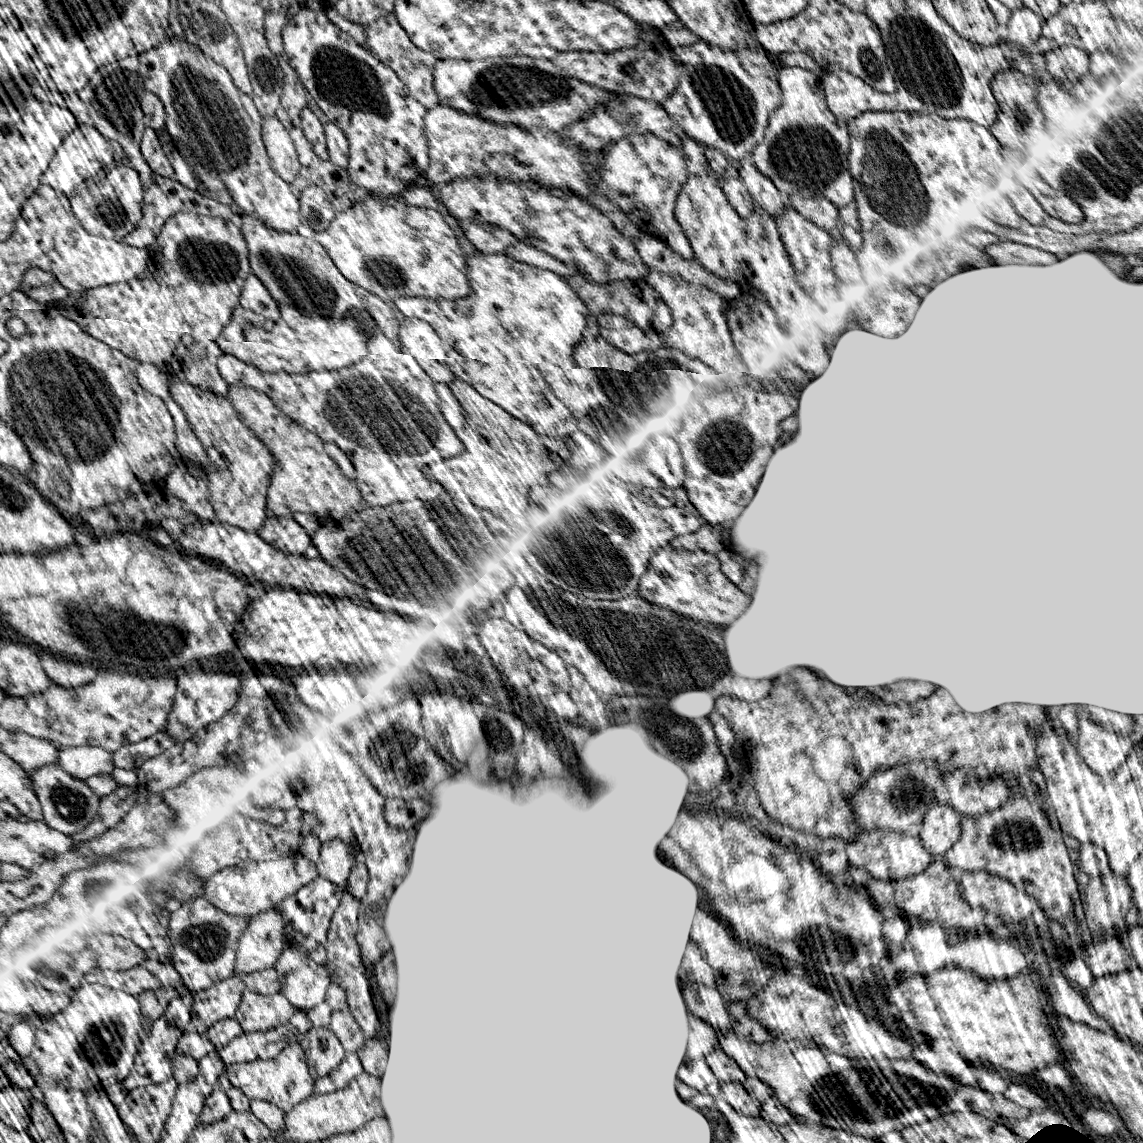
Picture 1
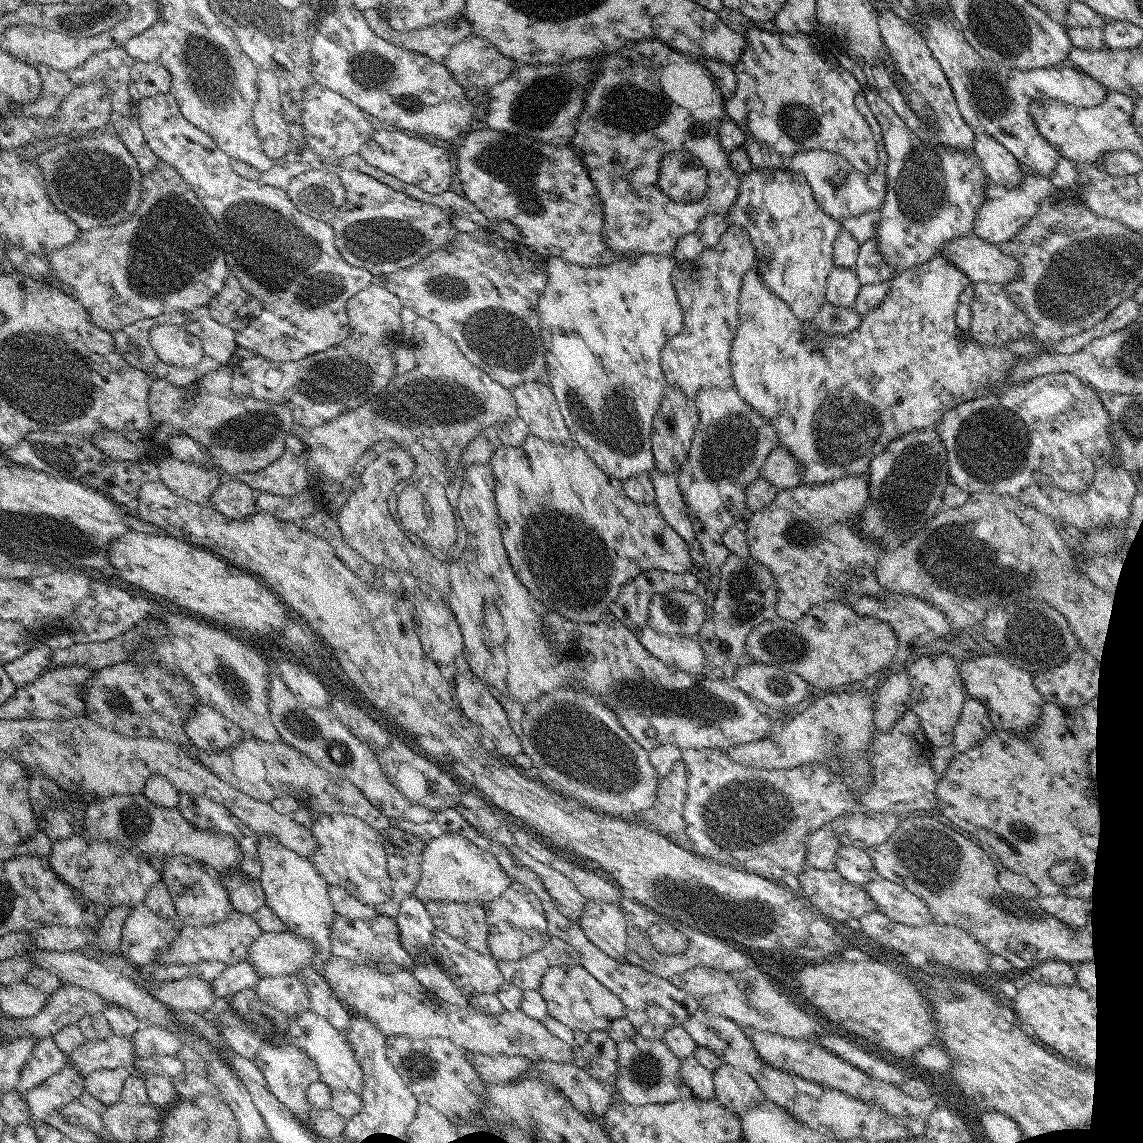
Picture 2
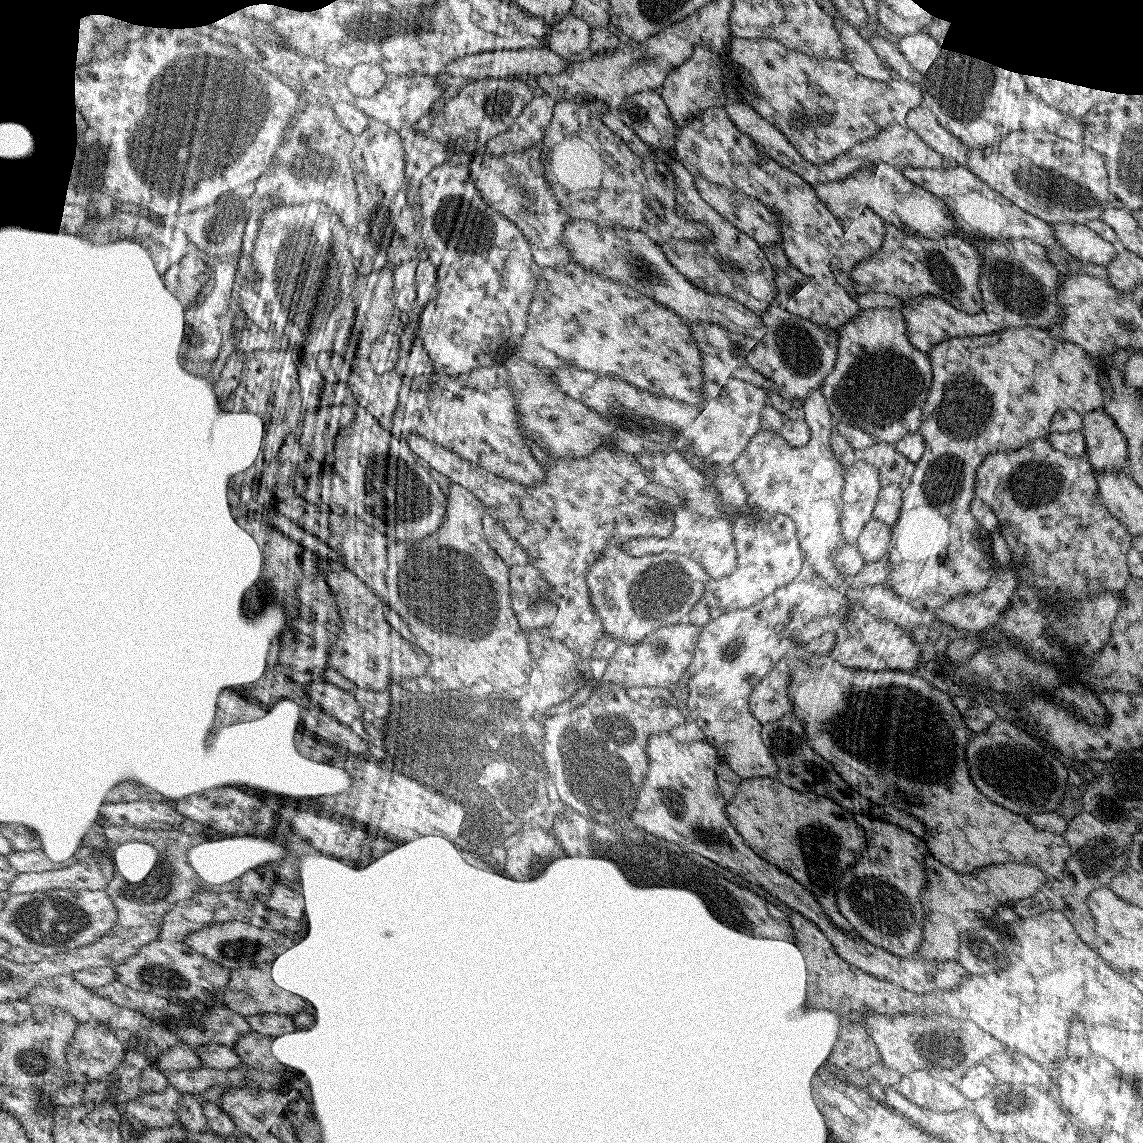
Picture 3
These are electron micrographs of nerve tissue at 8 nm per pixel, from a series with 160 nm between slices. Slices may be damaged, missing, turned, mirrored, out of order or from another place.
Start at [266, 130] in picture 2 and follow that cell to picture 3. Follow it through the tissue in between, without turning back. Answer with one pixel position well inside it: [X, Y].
[372, 303]

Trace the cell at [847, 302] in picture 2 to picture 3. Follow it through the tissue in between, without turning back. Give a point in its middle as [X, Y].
[874, 541]

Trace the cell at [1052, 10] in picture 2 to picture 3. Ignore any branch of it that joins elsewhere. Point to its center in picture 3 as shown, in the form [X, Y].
[1134, 240]

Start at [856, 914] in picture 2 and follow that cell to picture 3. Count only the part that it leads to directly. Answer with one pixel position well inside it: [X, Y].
[929, 1094]

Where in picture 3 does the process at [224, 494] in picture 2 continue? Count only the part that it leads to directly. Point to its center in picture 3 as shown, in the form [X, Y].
[333, 702]

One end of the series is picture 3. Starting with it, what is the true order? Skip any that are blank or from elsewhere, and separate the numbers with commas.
3, 1, 2

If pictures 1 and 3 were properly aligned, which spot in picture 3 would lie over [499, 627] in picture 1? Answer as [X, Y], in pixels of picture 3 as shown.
[536, 860]

